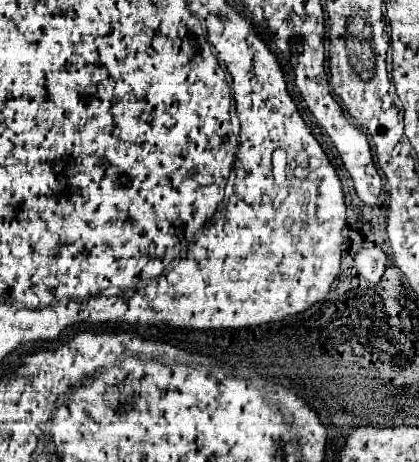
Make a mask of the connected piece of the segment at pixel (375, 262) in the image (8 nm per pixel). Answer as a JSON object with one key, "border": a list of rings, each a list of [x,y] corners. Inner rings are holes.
{"border":[[[381,248],[362,249],[354,257],[358,273],[370,283],[378,283],[386,269],[386,253]]]}

